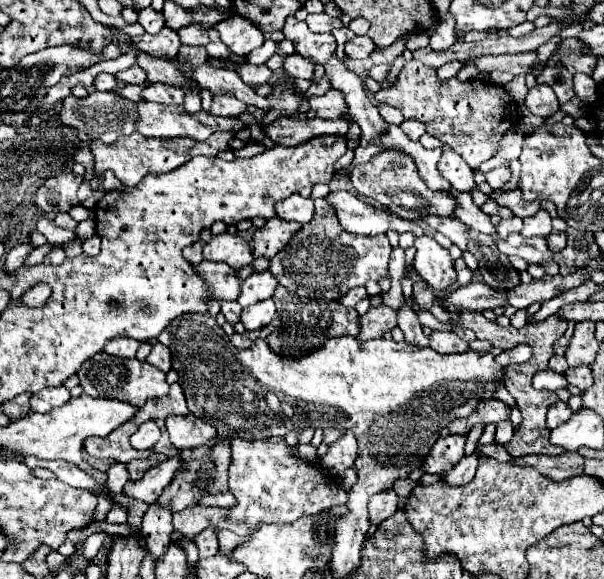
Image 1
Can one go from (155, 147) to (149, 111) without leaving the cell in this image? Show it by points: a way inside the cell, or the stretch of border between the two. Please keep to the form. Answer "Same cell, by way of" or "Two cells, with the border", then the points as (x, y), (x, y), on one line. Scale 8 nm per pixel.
Two cells, with the border (136, 131), (136, 133), (146, 137), (189, 137), (200, 141), (205, 141), (209, 136), (223, 132), (233, 134)

